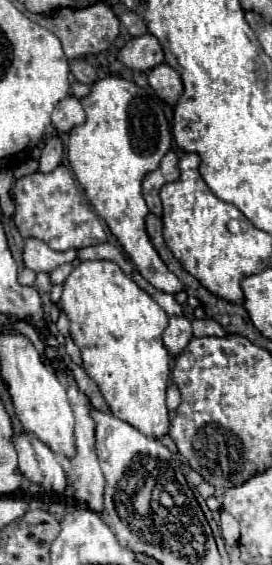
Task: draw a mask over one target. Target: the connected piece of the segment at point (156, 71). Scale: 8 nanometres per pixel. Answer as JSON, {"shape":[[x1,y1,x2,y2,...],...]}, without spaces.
{"shape":[[166,63,156,65,148,73,148,83,154,89,154,93,164,99,168,105,176,105,178,97,182,95,182,79,180,75]]}

